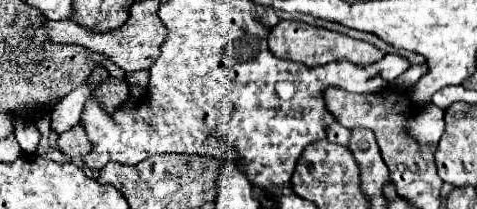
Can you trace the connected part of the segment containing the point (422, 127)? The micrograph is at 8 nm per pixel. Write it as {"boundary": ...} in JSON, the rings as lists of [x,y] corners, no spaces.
{"boundary":[[[425,105],[413,115],[413,121],[407,125],[409,137],[413,137],[419,145],[437,145],[445,129],[443,109],[435,105]]]}

